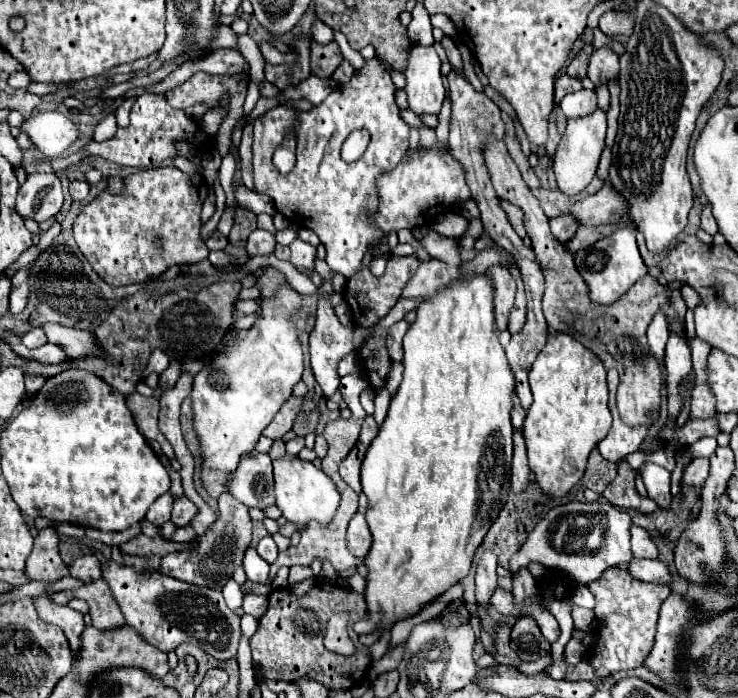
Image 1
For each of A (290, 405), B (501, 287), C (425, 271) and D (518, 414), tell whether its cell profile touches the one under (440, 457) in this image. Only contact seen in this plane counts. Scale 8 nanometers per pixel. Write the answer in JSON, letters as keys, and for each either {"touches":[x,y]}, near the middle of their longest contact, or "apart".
{"A":"apart","B":{"touches":[493,300]},"C":{"touches":[440,289]},"D":{"touches":[511,411]}}

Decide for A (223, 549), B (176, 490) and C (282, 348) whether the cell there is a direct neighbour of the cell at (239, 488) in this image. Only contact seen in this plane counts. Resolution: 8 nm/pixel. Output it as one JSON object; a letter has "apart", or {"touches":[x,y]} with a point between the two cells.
{"A":{"touches":[237,499]},"B":"apart","C":{"touches":[235,468]}}

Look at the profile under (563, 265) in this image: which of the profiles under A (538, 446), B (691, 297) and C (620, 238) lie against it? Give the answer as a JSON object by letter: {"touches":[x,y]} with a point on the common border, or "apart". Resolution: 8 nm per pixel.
{"A":{"touches":[582,344]},"B":{"touches":[683,298]},"C":{"touches":[588,287]}}

